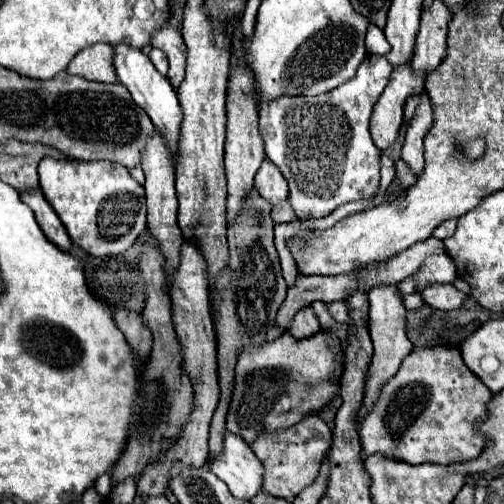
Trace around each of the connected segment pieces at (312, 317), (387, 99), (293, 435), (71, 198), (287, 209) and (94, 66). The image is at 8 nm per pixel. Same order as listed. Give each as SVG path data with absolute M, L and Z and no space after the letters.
M309 305L309 307L303 307L303 309L295 315L289 333L291 333L293 337L301 337L301 339L303 339L303 337L311 337L311 335L317 333L319 329L321 329L319 319L317 319L313 307Z
M401 65L391 73L385 93L373 107L371 115L371 137L375 145L385 151L389 149L403 125L403 105L405 101L423 89L423 73L415 73L411 65Z
M317 413L307 415L305 421L285 431L263 433L261 437L257 437L255 443L251 443L253 453L265 467L263 491L271 493L273 497L293 501L305 487L309 487L315 481L315 477L319 475L321 459L325 457L329 447L331 447L331 429Z
M45 157L39 163L39 183L45 199L63 221L71 241L93 257L121 255L145 231L145 189L129 171L113 161L77 161Z
M283 201L279 207L275 207L275 209L271 211L271 219L273 219L275 223L287 223L287 221L293 221L293 219L297 219L297 217L295 217L289 201Z
M95 43L83 51L79 51L77 57L67 67L67 73L81 75L89 81L99 83L117 83L117 73L113 67L113 45L107 43Z

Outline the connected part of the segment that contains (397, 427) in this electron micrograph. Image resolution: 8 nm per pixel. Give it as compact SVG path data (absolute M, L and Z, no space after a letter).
M435 345L413 349L403 359L397 375L381 389L373 411L363 419L359 437L365 455L385 453L411 465L449 465L479 457L485 437L475 429L475 421L487 417L487 401L493 393L463 363L457 349Z

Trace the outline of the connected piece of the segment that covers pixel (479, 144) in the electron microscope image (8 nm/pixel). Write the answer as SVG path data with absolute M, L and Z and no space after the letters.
M475 139L475 141L471 141L471 143L465 147L465 155L467 155L469 159L481 157L483 151L485 151L485 143L483 143L481 139Z

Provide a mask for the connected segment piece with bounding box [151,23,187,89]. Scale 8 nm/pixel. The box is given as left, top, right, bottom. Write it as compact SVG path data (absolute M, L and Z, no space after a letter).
M169 23L159 29L155 35L153 35L153 41L151 41L153 47L159 47L167 53L169 57L169 81L175 89L179 89L183 77L185 77L185 57L187 57L187 49L185 49L185 43L183 43L183 37L177 29L173 29Z

